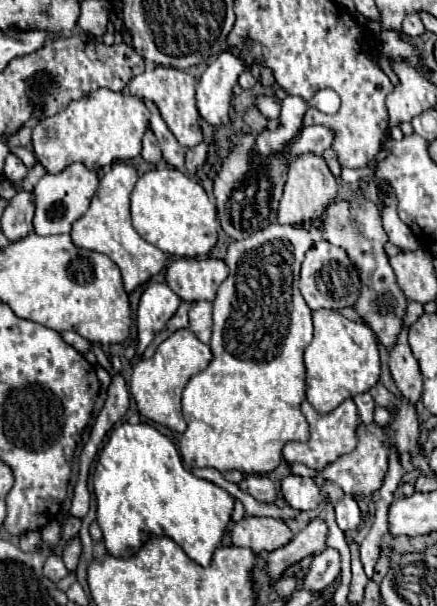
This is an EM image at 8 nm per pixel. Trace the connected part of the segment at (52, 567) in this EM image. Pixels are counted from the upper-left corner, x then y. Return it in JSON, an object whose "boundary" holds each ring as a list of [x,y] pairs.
{"boundary":[[[50,555],[48,561],[44,563],[44,577],[48,577],[50,581],[60,581],[68,575],[66,567],[64,567],[64,561],[58,557],[58,555]]]}

